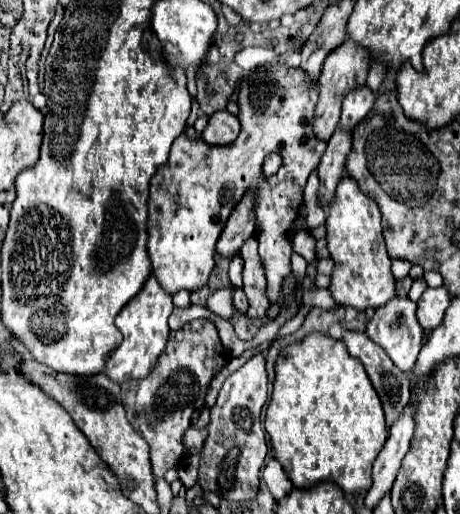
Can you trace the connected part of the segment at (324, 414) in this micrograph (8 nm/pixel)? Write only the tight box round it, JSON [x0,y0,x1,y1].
[265,335,387,495]

